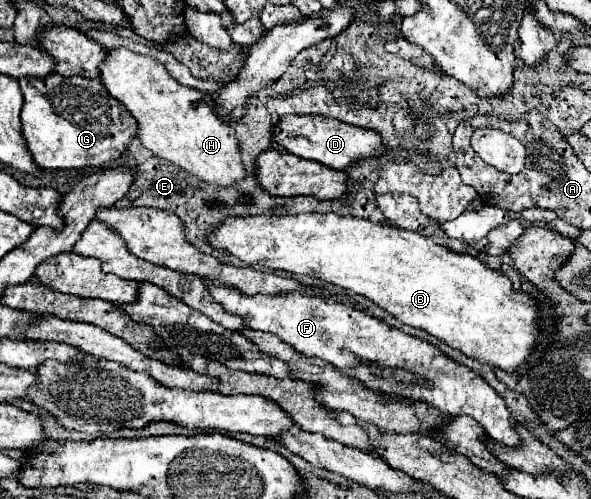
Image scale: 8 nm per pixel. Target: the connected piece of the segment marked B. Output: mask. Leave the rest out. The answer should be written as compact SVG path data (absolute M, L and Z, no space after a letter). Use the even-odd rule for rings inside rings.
M303 213L285 217L227 217L211 235L211 245L223 249L247 265L261 265L269 269L281 269L287 273L309 275L325 283L339 285L347 291L363 295L375 301L381 309L389 311L401 323L427 331L429 335L445 341L447 345L463 351L467 357L499 367L507 373L519 373L519 367L527 363L539 341L541 317L539 303L523 293L515 291L507 275L487 267L471 255L453 253L433 239L419 233L397 229L391 225L371 223L369 219L339 217L335 213Z

